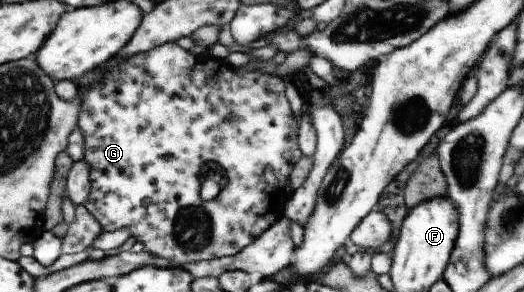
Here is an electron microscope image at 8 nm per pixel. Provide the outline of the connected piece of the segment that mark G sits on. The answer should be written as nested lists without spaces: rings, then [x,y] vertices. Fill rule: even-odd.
[[[171,42],[126,59],[104,74],[98,67],[94,72],[86,73],[74,82],[78,90],[83,93],[84,102],[81,104],[77,127],[85,138],[83,159],[91,166],[90,196],[83,205],[100,223],[103,232],[115,233],[117,230],[127,228],[138,242],[144,243],[146,252],[166,259],[174,267],[182,267],[189,262],[237,255],[284,217],[285,206],[291,195],[285,191],[284,185],[294,165],[303,157],[297,143],[299,126],[285,95],[285,83],[278,76],[256,71],[236,75],[235,71],[236,69],[230,68],[222,59],[207,56],[195,57],[190,51],[179,47],[176,42]],[[206,179],[212,179],[220,186],[220,195],[208,202],[201,199],[201,187]]]

